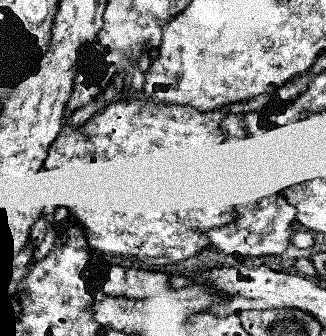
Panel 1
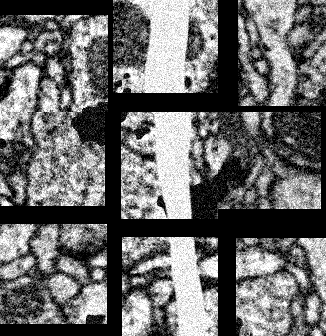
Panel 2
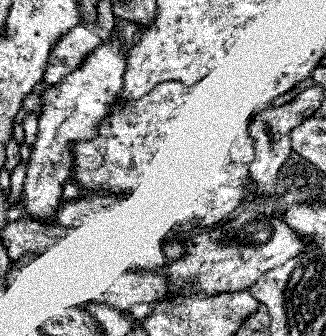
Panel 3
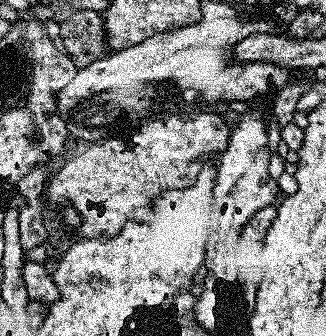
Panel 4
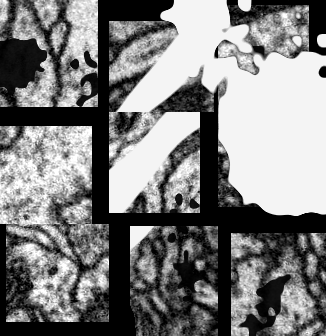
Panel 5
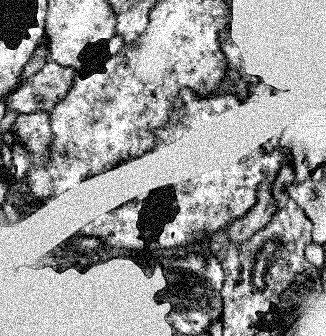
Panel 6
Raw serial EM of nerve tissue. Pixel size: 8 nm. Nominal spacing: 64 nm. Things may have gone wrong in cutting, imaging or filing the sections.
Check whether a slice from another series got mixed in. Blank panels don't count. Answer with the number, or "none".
2

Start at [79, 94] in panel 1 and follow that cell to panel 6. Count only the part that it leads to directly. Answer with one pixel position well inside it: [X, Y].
[36, 95]

